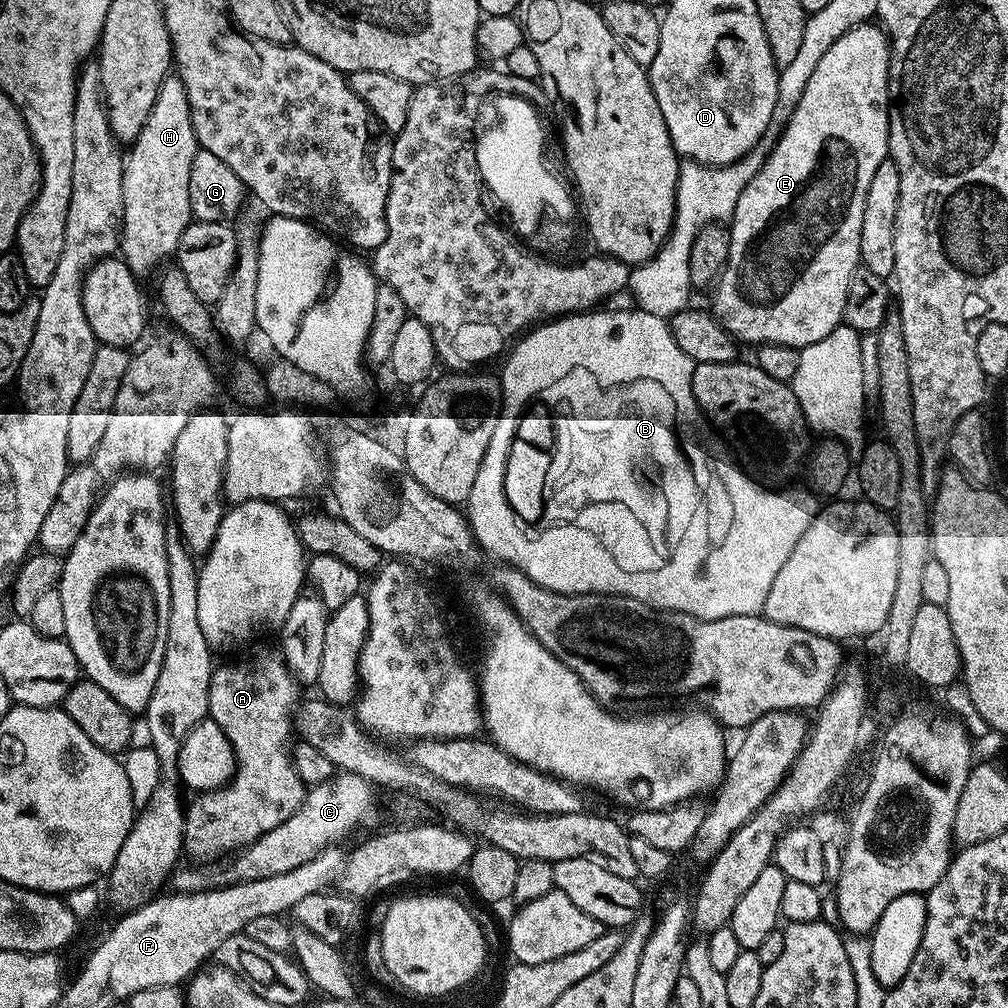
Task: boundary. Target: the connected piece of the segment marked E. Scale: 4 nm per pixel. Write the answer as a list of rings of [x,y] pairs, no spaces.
[[[865,22],[851,28],[830,50],[826,50],[822,62],[818,62],[818,70],[810,74],[810,82],[806,82],[806,90],[802,90],[802,98],[791,109],[792,117],[784,128],[784,134],[775,141],[771,152],[764,158],[764,164],[754,174],[750,186],[742,190],[742,198],[738,198],[738,206],[734,206],[734,214],[730,221],[730,258],[722,270],[719,280],[715,281],[712,292],[710,311],[717,322],[737,341],[744,340],[751,346],[762,344],[781,344],[794,349],[802,349],[814,342],[822,342],[830,330],[840,327],[846,310],[846,294],[850,290],[850,278],[854,278],[854,270],[861,267],[860,243],[862,242],[862,214],[866,210],[866,190],[870,190],[870,181],[874,178],[874,170],[882,166],[888,155],[888,71],[890,70],[890,54],[892,46],[888,42],[888,33],[876,22]]]

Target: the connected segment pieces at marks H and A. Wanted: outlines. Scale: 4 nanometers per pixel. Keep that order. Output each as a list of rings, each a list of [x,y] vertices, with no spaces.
[[[169,74],[164,79],[158,90],[158,98],[154,102],[154,110],[150,118],[146,118],[146,126],[142,126],[131,148],[132,153],[129,151],[124,161],[122,178],[124,221],[120,227],[118,252],[129,270],[136,277],[144,278],[147,272],[155,273],[161,265],[176,256],[176,247],[180,244],[182,234],[194,220],[190,206],[190,166],[194,166],[194,158],[197,152],[201,151],[201,147],[194,132],[190,102],[186,98],[186,90],[179,76]]]
[[[273,654],[273,656],[260,656],[257,660],[240,660],[237,664],[224,664],[221,668],[219,665],[213,671],[210,678],[210,706],[208,707],[208,715],[211,720],[218,722],[218,726],[222,726],[222,734],[226,734],[226,738],[232,744],[232,749],[236,755],[236,774],[225,788],[219,788],[213,792],[199,793],[195,797],[196,801],[192,805],[190,803],[187,805],[184,814],[184,852],[187,855],[192,855],[196,860],[216,860],[219,856],[225,855],[224,857],[227,857],[229,854],[235,854],[241,848],[244,848],[248,844],[253,844],[258,838],[262,838],[262,834],[274,830],[274,826],[282,826],[282,822],[286,822],[286,818],[290,818],[290,814],[294,814],[294,810],[298,810],[298,806],[302,806],[306,786],[302,782],[295,764],[292,763],[292,753],[290,751],[290,745],[293,743],[292,736],[294,738],[294,713],[302,700],[300,691],[302,691],[302,688],[296,677],[293,676],[283,659],[276,654]]]

